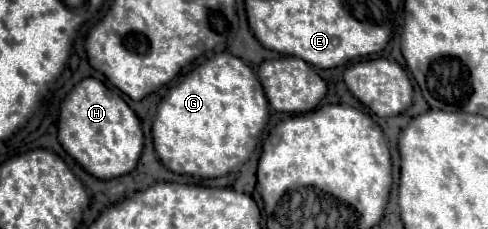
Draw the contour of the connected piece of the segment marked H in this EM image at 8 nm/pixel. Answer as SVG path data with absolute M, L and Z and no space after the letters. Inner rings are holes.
M82 79L60 105L58 139L64 151L74 157L90 175L98 179L114 179L136 169L142 153L142 127L136 113L126 101L100 79Z

